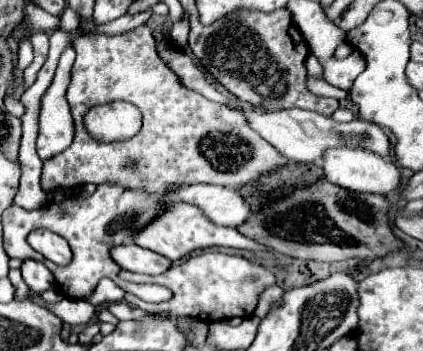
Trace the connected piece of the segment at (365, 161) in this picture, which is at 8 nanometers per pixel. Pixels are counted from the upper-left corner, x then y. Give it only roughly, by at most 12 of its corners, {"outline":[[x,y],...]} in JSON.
{"outline":[[330,148],[320,166],[350,192],[388,196],[400,168],[362,148]]}

